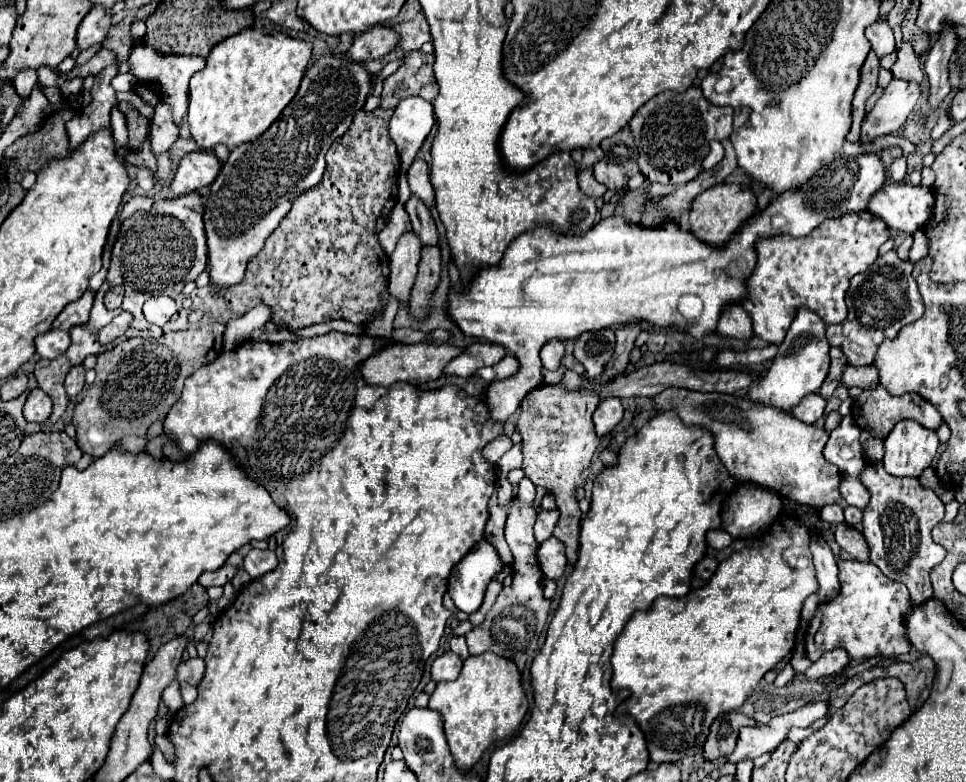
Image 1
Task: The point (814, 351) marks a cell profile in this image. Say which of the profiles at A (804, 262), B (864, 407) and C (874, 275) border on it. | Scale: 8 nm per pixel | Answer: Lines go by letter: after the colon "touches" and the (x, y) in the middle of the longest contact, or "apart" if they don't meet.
A: touches (795, 316)
B: apart
C: touches (826, 336)

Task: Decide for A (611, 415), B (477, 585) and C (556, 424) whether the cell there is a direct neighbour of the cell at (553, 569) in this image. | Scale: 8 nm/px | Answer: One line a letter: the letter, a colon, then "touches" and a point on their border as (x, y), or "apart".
A: apart
B: apart
C: touches (564, 546)

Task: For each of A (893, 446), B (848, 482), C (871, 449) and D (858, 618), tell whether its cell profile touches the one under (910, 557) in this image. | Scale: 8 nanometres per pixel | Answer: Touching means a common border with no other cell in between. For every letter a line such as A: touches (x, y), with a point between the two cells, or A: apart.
A: touches (896, 475)
B: touches (866, 491)
C: touches (873, 459)
D: touches (893, 579)

